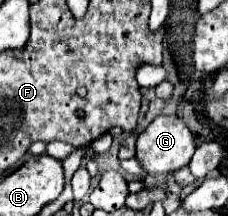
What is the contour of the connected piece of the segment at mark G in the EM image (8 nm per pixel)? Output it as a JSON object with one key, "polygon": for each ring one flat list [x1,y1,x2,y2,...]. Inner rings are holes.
{"polygon":[[159,116,137,136,137,154,135,154,135,158,139,160,141,168,149,176,157,176,157,174,173,174,179,168,187,166,191,162,193,152,195,152,193,134,183,124,183,120,177,118,177,116]]}

